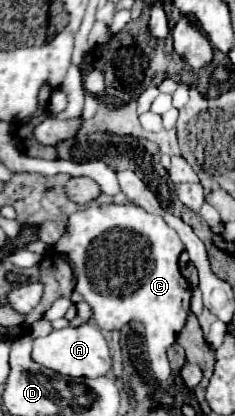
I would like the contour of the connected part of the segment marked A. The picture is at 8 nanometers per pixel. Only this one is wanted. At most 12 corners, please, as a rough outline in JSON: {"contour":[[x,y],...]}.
{"contour":[[88,322],[36,338],[32,358],[62,376],[112,370],[108,342]]}

